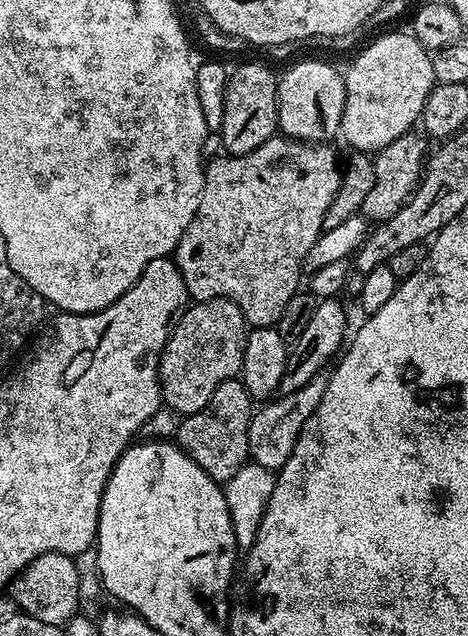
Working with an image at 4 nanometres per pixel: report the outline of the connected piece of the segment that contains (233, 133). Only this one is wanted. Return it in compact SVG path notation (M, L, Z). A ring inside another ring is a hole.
M244 63L228 76L224 87L224 116L218 138L224 142L224 151L230 155L245 155L277 134L276 84L277 76L272 76L268 67L260 63Z

